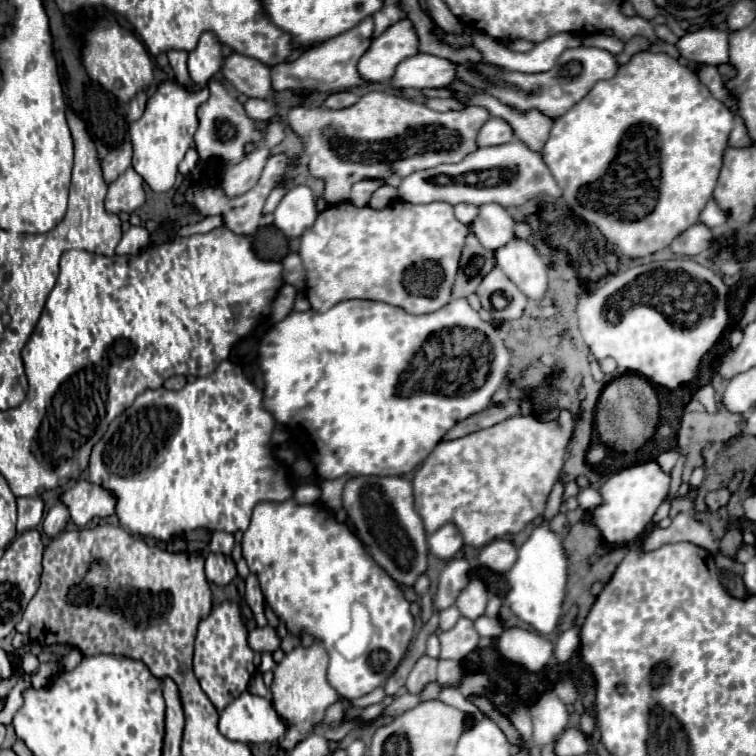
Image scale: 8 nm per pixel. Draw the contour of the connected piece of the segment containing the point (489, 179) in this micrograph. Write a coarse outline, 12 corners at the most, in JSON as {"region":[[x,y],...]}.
{"region":[[519,140],[403,178],[399,198],[519,206],[561,188]]}

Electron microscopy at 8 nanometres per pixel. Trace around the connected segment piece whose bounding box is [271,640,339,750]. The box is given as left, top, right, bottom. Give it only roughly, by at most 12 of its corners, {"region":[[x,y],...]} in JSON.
{"region":[[321,640],[275,668],[273,706],[291,750],[339,696]]}

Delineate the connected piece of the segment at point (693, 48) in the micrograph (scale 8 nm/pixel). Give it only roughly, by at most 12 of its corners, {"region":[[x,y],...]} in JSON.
{"region":[[701,28],[685,34],[683,58],[729,64],[729,32]]}

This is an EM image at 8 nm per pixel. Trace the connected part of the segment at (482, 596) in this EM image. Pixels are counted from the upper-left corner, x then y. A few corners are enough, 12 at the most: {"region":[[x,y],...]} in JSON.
{"region":[[473,578],[457,598],[469,620],[485,614],[489,590]]}

